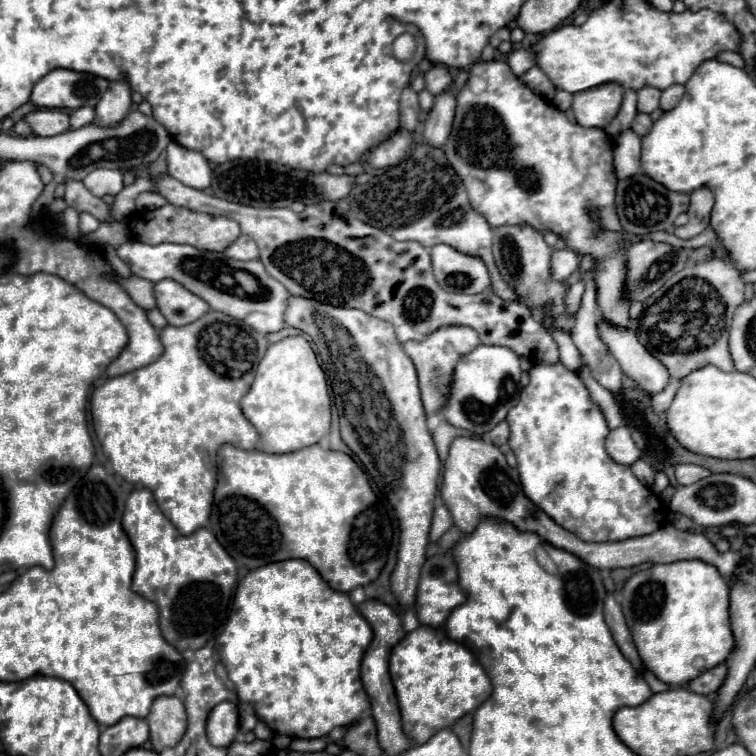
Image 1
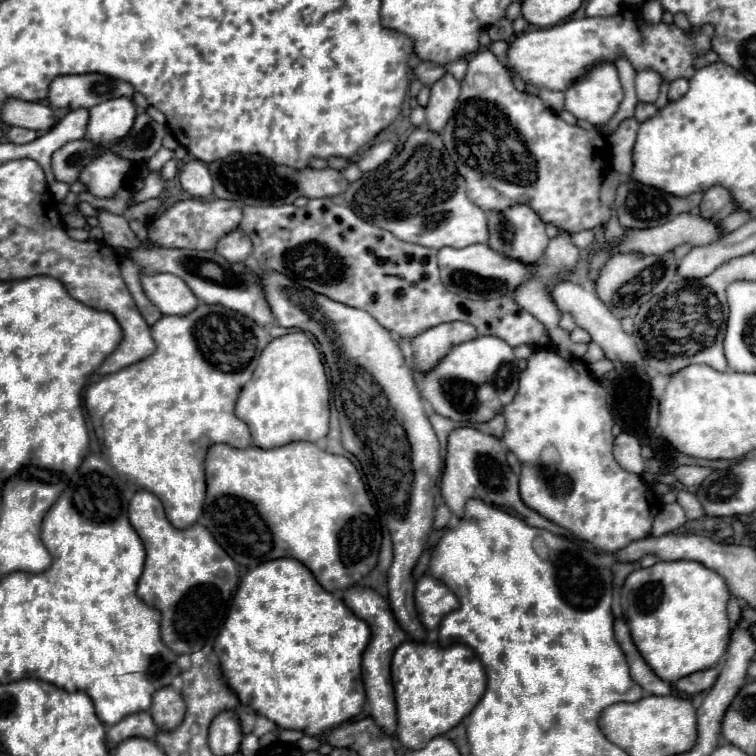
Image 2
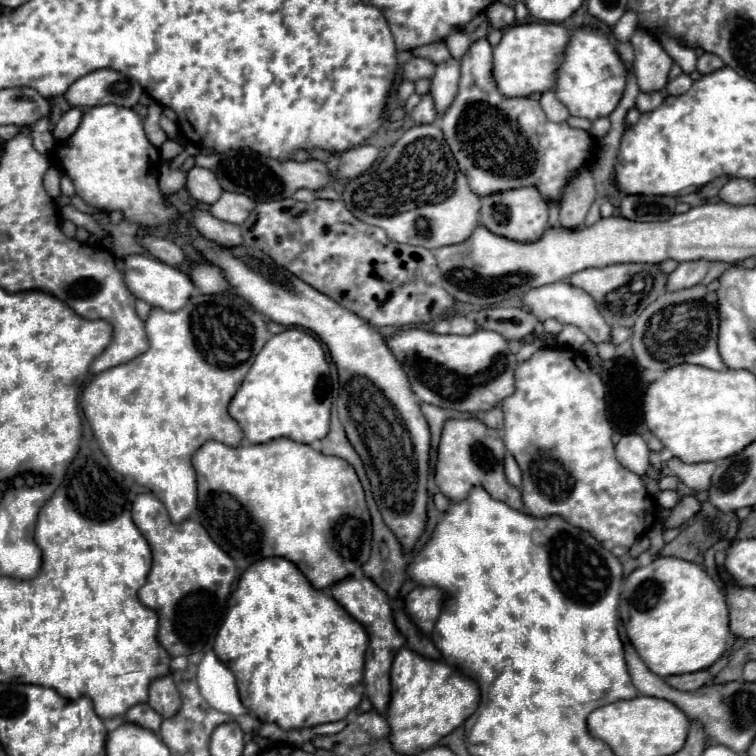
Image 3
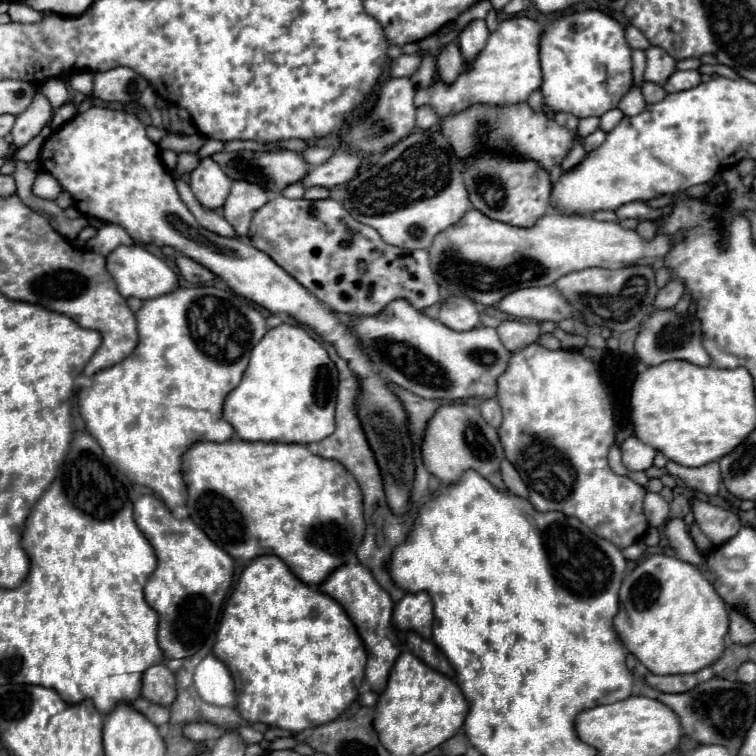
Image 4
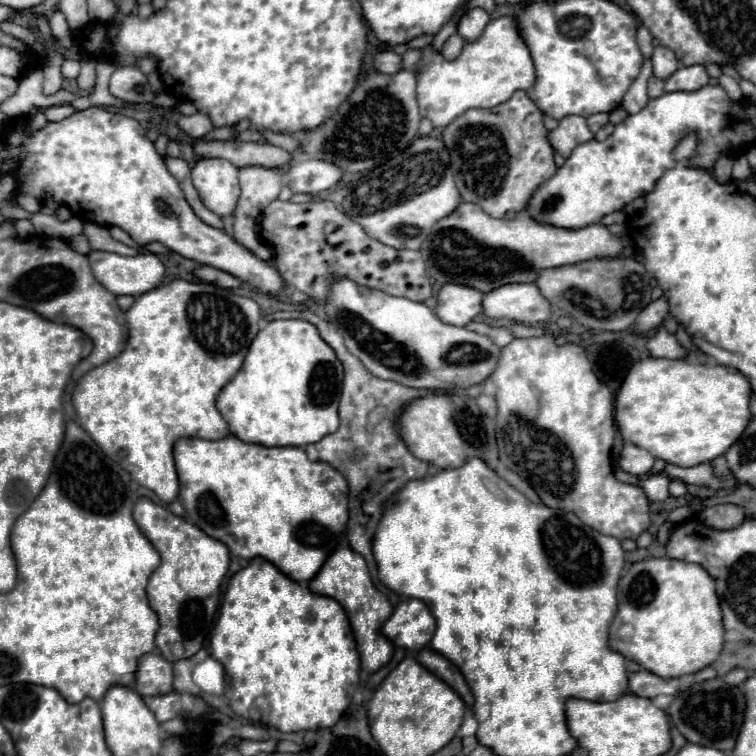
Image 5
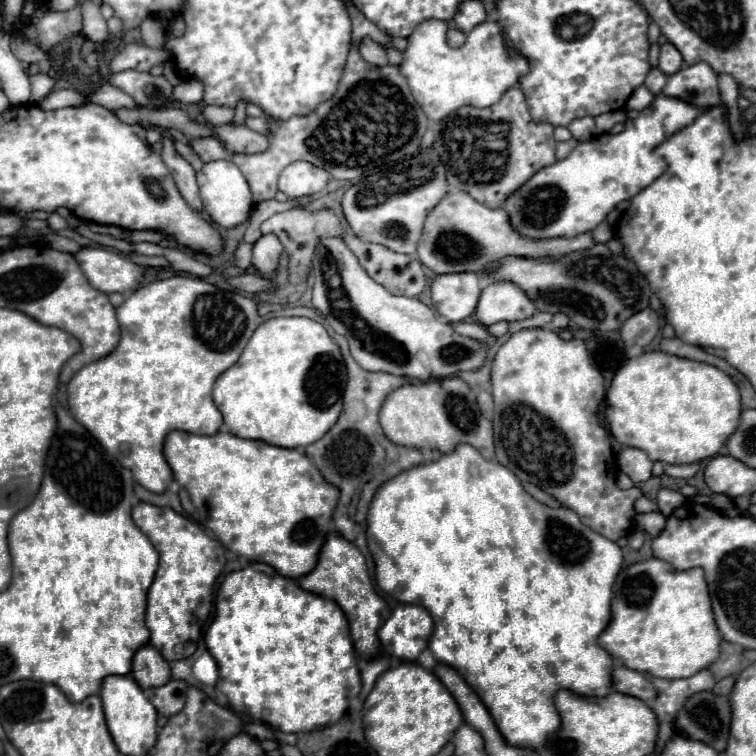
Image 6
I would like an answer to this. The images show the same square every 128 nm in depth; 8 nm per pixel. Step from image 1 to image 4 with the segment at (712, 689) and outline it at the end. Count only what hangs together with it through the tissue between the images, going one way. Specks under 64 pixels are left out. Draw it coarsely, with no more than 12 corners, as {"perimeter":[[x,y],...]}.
{"perimeter":[[696,674],[656,676],[646,682],[660,692],[688,692]]}

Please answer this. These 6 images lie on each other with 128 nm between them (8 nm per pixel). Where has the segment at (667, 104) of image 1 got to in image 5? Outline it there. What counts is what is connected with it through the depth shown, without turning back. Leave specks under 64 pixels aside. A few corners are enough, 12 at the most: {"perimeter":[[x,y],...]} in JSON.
{"perimeter":[[682,66],[666,92],[694,92],[708,84],[704,66]]}

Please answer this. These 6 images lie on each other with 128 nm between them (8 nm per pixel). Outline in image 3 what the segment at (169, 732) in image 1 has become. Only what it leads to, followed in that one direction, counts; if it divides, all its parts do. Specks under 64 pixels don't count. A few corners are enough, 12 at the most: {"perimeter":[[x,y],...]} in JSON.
{"perimeter":[[172,676],[150,684],[148,704],[166,720],[180,710]]}

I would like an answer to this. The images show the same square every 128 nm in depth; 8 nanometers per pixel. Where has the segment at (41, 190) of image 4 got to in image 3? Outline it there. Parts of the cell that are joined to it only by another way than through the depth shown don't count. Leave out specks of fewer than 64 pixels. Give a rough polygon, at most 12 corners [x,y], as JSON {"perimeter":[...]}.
{"perimeter":[[50,168],[44,188],[52,198],[60,198],[60,174]]}

